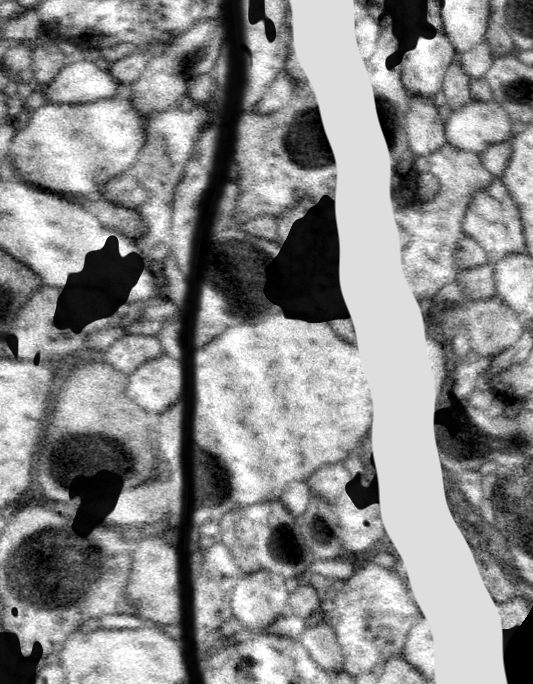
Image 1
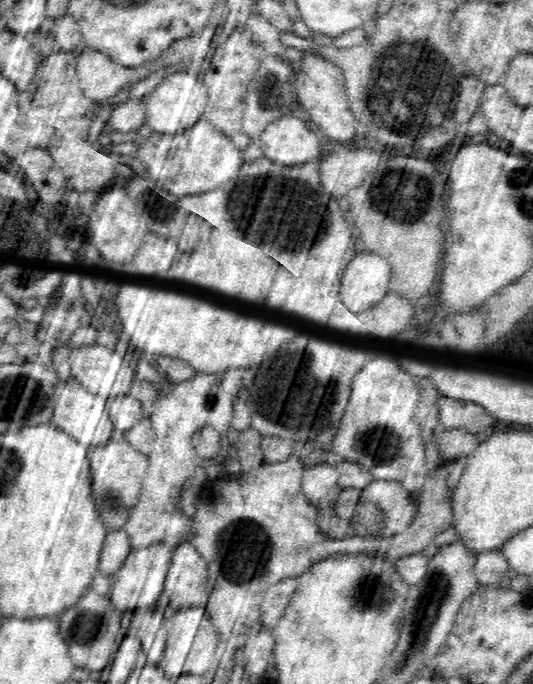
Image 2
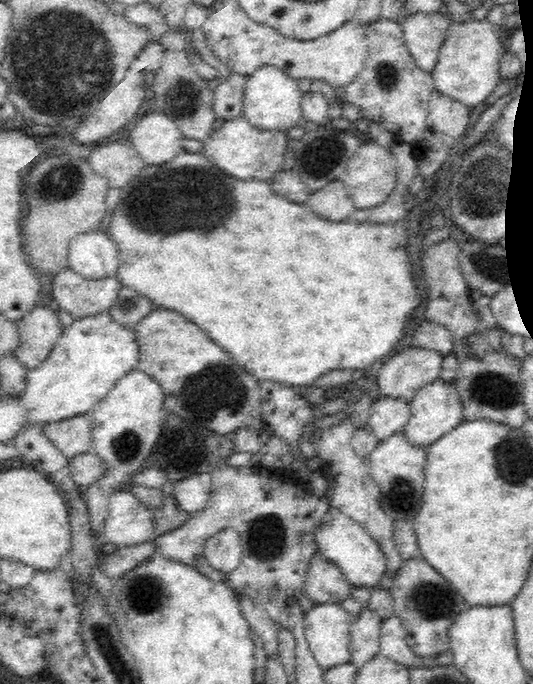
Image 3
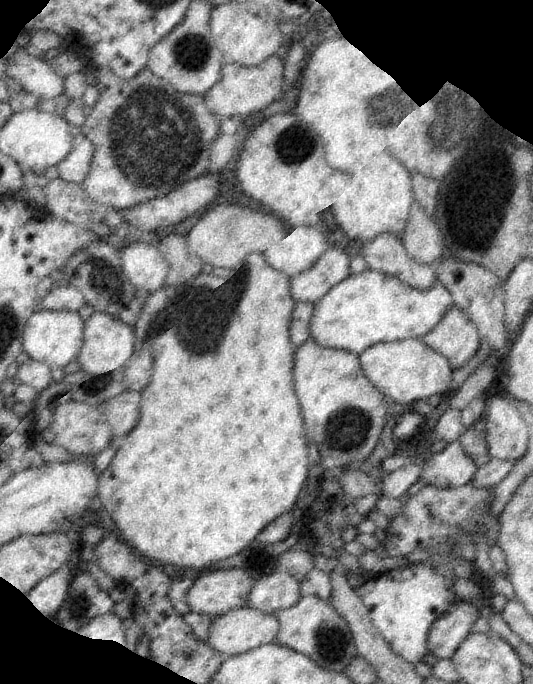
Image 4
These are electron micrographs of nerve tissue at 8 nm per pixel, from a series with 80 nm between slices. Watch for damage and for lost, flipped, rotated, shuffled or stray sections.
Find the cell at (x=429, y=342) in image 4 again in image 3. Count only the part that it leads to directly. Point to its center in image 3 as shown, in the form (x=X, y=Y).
(x=73, y=436)

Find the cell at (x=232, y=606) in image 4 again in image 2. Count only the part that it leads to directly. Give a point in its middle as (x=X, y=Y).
(x=101, y=372)

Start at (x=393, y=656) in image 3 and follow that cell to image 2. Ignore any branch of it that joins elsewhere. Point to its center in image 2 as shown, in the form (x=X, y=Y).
(x=128, y=656)

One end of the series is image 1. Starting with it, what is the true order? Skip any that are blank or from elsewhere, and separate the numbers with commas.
1, 2, 3, 4

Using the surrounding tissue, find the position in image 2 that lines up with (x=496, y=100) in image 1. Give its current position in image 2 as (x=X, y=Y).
(x=112, y=616)

